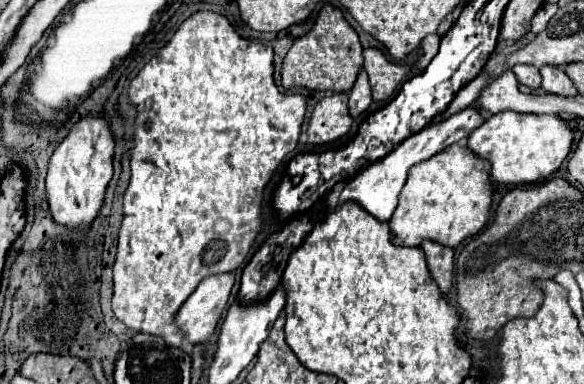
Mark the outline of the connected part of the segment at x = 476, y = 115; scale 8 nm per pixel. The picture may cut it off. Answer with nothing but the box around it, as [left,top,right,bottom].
[340,108,484,220]

